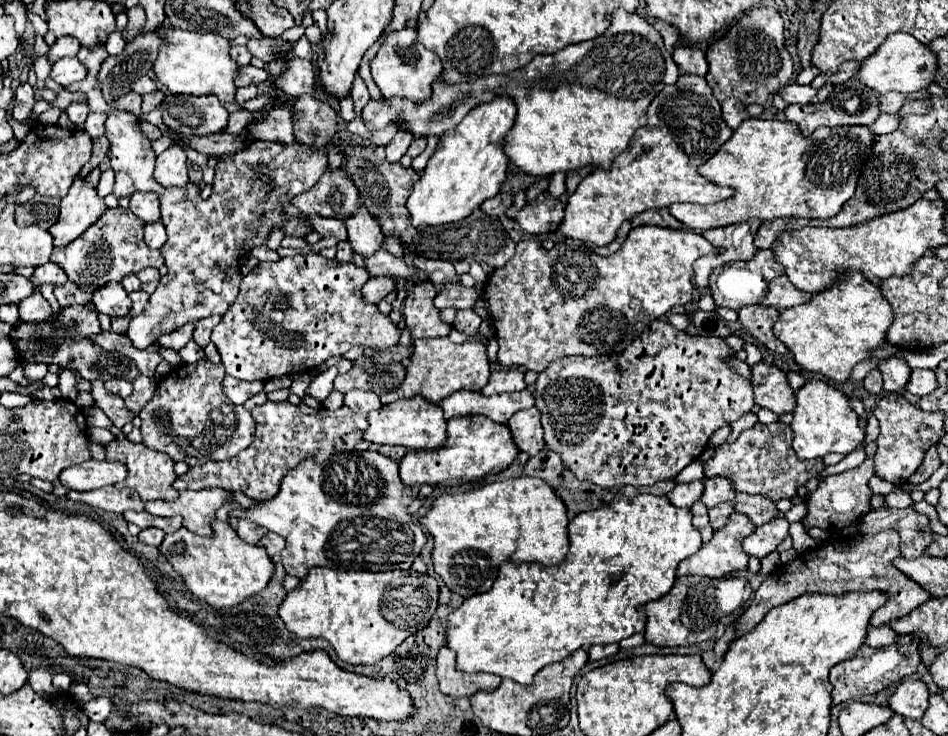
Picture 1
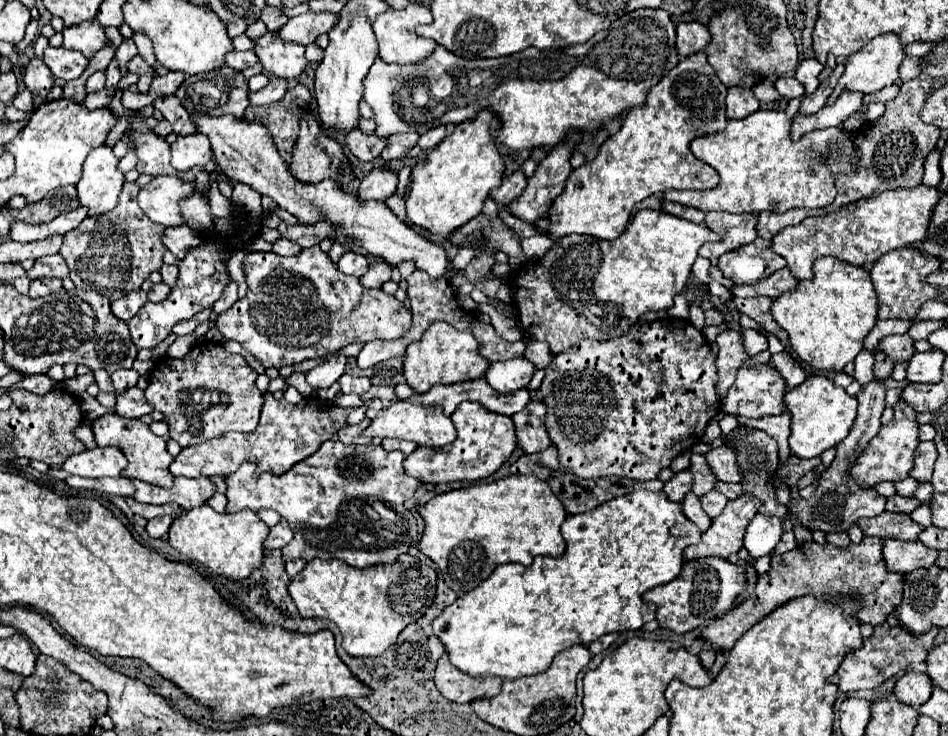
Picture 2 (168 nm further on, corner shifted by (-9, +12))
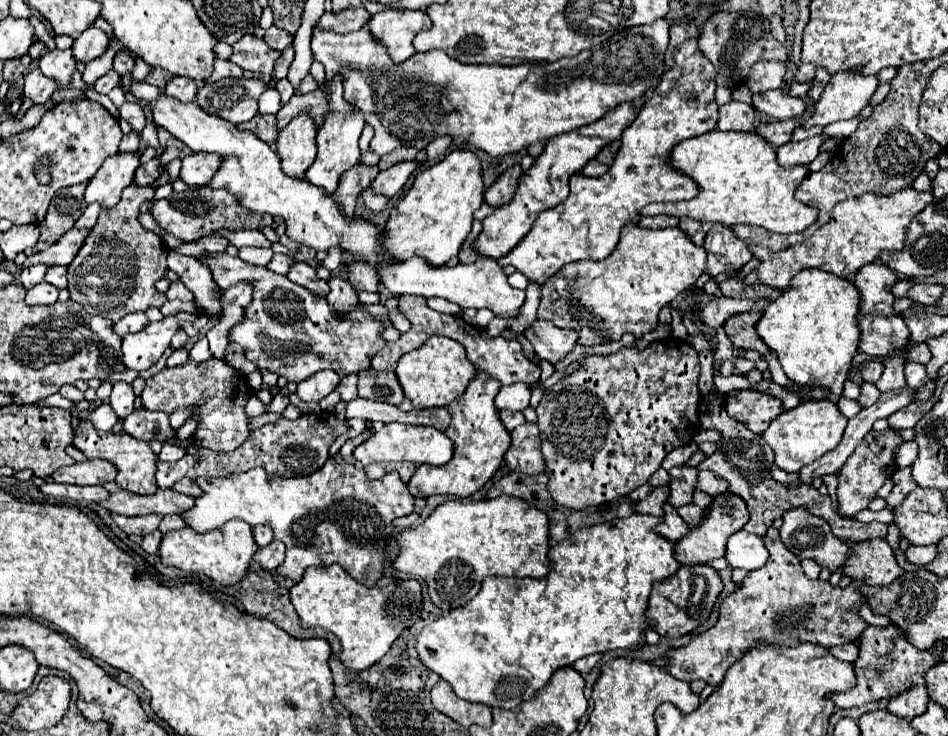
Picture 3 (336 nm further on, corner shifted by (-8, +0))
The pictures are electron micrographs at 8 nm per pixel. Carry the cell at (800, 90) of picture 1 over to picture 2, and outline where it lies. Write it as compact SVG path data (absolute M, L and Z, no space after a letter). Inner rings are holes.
M793 76L777 78L773 86L777 88L777 92L779 92L779 94L783 94L783 96L787 96L787 98L797 98L797 96L801 96L801 94L805 92L803 84L801 84L801 82L797 82Z

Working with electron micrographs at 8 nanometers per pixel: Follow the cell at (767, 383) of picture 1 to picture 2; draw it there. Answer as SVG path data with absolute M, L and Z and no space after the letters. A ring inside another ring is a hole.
M759 364L751 368L739 368L733 386L727 390L727 396L723 398L723 410L727 414L737 414L745 418L763 418L769 414L783 414L787 408L783 400L785 392L787 392L787 384L773 366Z

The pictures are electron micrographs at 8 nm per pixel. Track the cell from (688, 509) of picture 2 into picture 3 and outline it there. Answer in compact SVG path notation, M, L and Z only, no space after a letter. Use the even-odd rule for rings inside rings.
M664 504L664 516L662 516L662 522L654 528L656 534L660 534L662 538L670 540L670 542L676 542L680 540L686 532L688 532L688 526L684 524L684 520L678 516L676 508L670 506L670 504Z

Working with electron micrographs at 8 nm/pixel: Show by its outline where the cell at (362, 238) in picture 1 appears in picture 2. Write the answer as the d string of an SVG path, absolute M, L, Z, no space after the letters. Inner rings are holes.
M373 168L369 176L363 178L359 184L359 200L375 200L375 202L385 202L389 196L393 196L397 190L397 174L391 172L389 168Z

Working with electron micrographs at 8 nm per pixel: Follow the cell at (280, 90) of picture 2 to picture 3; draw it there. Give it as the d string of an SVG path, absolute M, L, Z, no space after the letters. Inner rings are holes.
M288 78L278 80L278 82L274 84L274 88L278 90L278 94L280 94L280 98L282 98L282 104L288 104L288 100L290 100L292 94L294 94L294 86L290 84L290 80L288 80Z

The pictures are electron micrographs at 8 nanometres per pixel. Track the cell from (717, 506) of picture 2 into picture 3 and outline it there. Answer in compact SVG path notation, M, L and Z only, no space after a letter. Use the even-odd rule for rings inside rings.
M684 504L684 506L680 506L680 508L676 508L678 510L678 514L682 516L682 520L690 526L690 528L694 528L694 526L698 526L700 522L702 522L702 516L704 516L704 510L702 508L698 508L696 504Z

